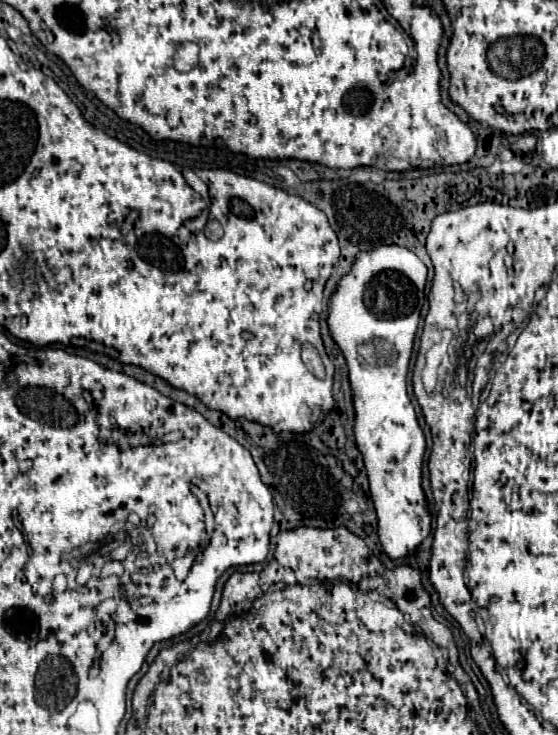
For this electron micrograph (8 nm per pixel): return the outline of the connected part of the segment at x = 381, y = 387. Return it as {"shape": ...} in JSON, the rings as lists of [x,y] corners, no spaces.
{"shape":[[[391,244],[359,252],[351,270],[331,294],[327,314],[331,338],[347,360],[355,408],[355,442],[369,476],[379,518],[379,540],[391,560],[415,552],[431,530],[431,516],[421,490],[425,436],[407,394],[407,370],[425,300],[425,282],[425,264],[407,248]]]}

